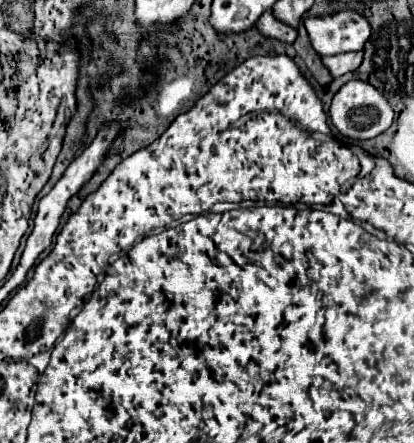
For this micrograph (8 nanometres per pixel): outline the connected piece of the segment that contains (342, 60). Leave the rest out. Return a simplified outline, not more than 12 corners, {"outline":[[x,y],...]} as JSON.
{"outline":[[362,52],[326,56],[324,64],[334,78],[354,72]]}

